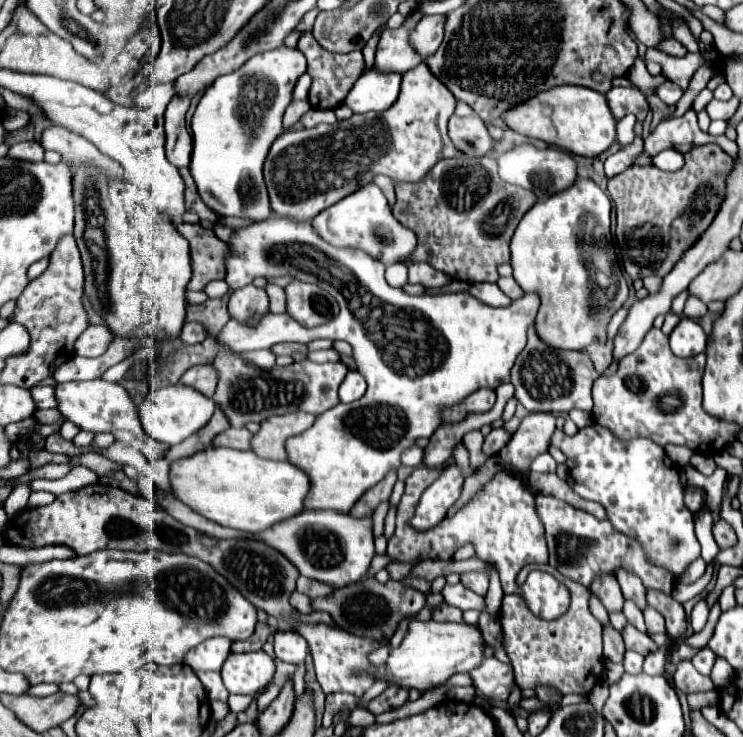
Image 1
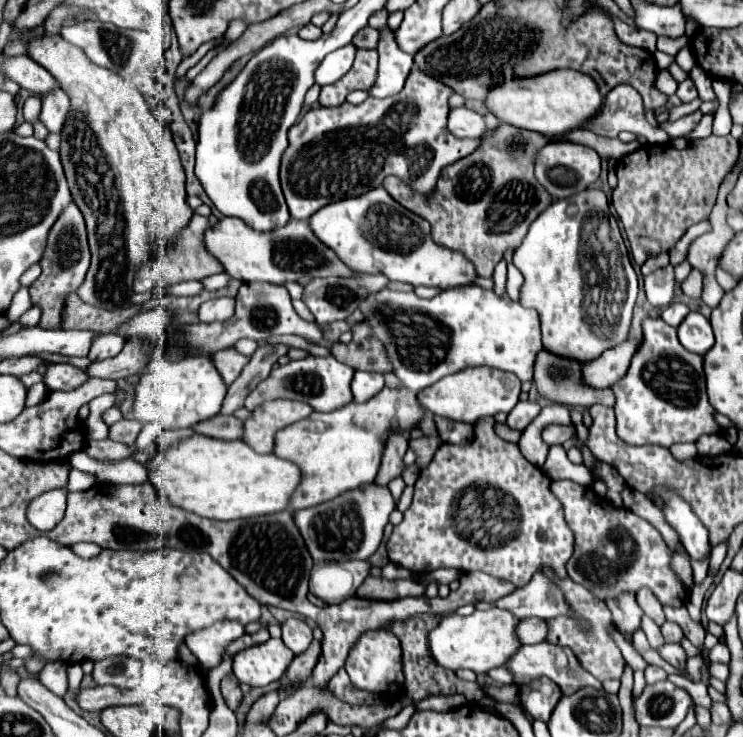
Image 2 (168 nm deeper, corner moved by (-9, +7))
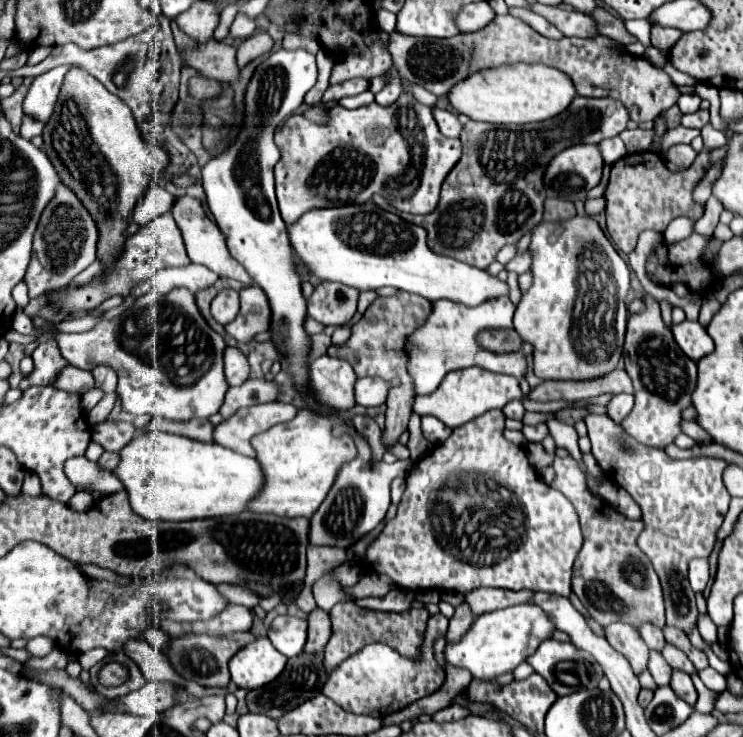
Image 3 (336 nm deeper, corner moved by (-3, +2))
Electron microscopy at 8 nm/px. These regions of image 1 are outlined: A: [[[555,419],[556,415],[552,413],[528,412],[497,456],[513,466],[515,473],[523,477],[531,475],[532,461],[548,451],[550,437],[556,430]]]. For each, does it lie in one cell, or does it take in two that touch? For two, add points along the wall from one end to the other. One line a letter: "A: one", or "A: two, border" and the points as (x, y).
A: one

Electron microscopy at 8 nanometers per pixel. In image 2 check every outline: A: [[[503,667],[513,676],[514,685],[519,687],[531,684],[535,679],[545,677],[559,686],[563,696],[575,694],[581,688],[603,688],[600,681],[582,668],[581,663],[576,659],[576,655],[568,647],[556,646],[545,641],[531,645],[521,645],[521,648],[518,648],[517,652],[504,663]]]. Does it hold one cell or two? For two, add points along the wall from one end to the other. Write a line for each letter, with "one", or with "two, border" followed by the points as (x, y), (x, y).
A: one

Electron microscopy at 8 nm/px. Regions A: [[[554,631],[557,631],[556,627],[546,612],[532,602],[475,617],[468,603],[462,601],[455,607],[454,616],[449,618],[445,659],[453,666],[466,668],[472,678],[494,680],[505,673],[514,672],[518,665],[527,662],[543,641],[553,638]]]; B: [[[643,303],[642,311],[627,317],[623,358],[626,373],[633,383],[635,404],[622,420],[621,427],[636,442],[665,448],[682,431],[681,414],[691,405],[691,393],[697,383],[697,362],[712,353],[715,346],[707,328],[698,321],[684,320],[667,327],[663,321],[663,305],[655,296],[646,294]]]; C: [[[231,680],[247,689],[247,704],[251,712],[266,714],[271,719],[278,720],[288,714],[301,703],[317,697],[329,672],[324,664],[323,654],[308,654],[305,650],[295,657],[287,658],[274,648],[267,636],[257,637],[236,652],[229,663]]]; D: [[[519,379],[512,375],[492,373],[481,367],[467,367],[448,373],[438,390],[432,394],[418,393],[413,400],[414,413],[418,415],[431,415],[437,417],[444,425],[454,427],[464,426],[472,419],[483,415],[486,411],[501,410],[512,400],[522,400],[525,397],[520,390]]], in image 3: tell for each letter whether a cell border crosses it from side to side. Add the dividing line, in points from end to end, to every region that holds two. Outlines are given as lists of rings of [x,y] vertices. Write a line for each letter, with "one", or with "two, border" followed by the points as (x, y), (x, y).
A: two, border (476, 617), (468, 630), (457, 641), (447, 645)
B: two, border (671, 326), (670, 329), (675, 342), (696, 362)
C: two, border (287, 658), (281, 672), (273, 681), (249, 692)
D: one

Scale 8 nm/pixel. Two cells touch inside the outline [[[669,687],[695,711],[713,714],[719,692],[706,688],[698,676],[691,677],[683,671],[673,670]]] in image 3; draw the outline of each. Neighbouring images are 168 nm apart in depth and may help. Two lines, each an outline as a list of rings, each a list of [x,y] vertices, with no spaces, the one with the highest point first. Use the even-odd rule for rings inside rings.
[[[673,670],[670,688],[676,692],[676,696],[688,703],[689,707],[695,707],[698,699],[698,693],[695,689],[692,677],[684,674],[683,671]]]
[[[696,675],[692,677],[692,682],[694,682],[695,689],[698,693],[698,699],[694,710],[700,713],[713,714],[715,710],[715,701],[718,698],[719,692],[706,688]]]

